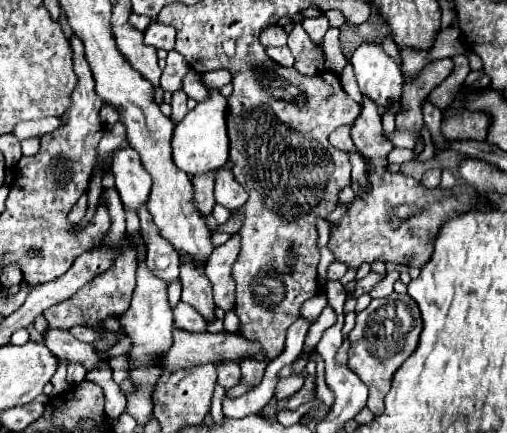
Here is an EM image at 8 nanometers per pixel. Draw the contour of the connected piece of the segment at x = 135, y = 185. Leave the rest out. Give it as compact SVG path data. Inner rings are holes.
M125 148L115 154L111 172L115 176L115 188L125 208L137 212L149 198L151 176L143 168L135 148Z

